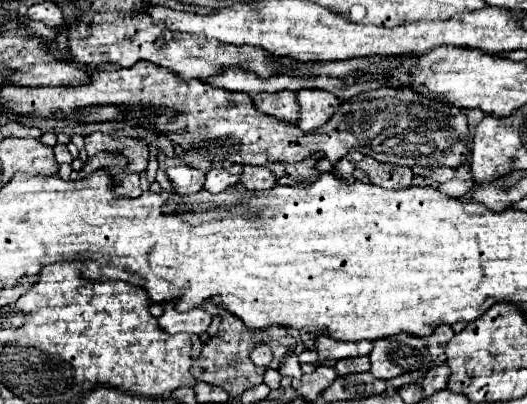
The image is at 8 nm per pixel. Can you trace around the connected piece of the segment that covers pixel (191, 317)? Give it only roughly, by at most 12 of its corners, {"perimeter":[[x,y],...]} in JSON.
{"perimeter":[[171,304],[159,318],[169,332],[203,334],[211,316],[193,308],[177,312]]}

